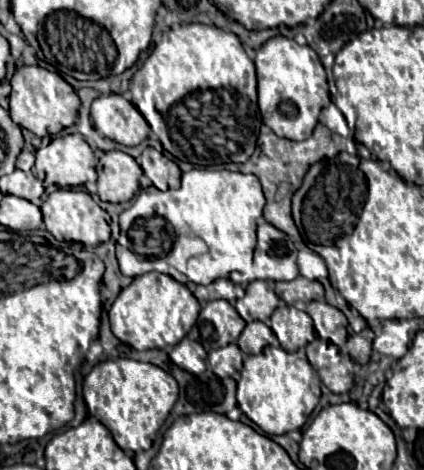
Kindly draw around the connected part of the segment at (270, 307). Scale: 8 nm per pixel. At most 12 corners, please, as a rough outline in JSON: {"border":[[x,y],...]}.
{"border":[[254,280],[234,307],[246,323],[268,322],[278,296]]}

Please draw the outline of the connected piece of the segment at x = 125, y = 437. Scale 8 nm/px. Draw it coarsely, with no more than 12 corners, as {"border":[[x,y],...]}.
{"border":[[96,364],[82,394],[126,452],[150,442],[178,400],[154,364]]}

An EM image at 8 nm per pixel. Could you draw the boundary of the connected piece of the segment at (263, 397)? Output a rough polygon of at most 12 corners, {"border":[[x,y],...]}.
{"border":[[302,350],[244,358],[238,408],[266,434],[300,430],[320,396]]}

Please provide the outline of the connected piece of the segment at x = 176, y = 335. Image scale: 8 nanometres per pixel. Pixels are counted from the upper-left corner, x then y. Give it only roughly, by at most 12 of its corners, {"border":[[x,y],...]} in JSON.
{"border":[[160,272],[134,278],[108,316],[136,350],[178,344],[200,304]]}

